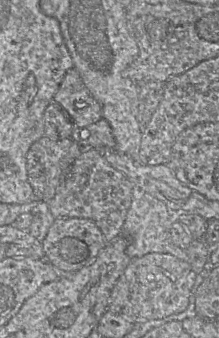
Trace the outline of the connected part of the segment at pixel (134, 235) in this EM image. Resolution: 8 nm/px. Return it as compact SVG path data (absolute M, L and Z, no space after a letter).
M133 186L132 203L128 209L121 233L128 242L126 254L130 258L138 258L149 253L163 253L189 262L187 251L172 241L171 227L178 219L178 212L168 208L162 201L146 193L138 186Z

